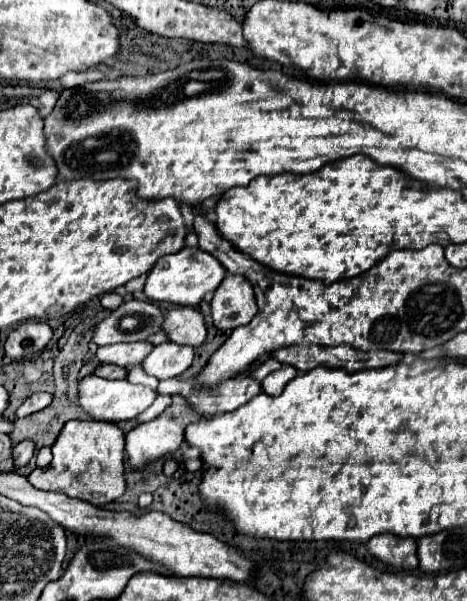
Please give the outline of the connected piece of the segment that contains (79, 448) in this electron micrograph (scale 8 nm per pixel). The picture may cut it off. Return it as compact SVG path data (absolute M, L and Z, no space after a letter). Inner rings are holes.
M70 420L60 438L52 446L52 466L36 468L28 480L32 486L50 492L62 492L70 498L104 506L124 494L124 432L110 422L96 420Z

